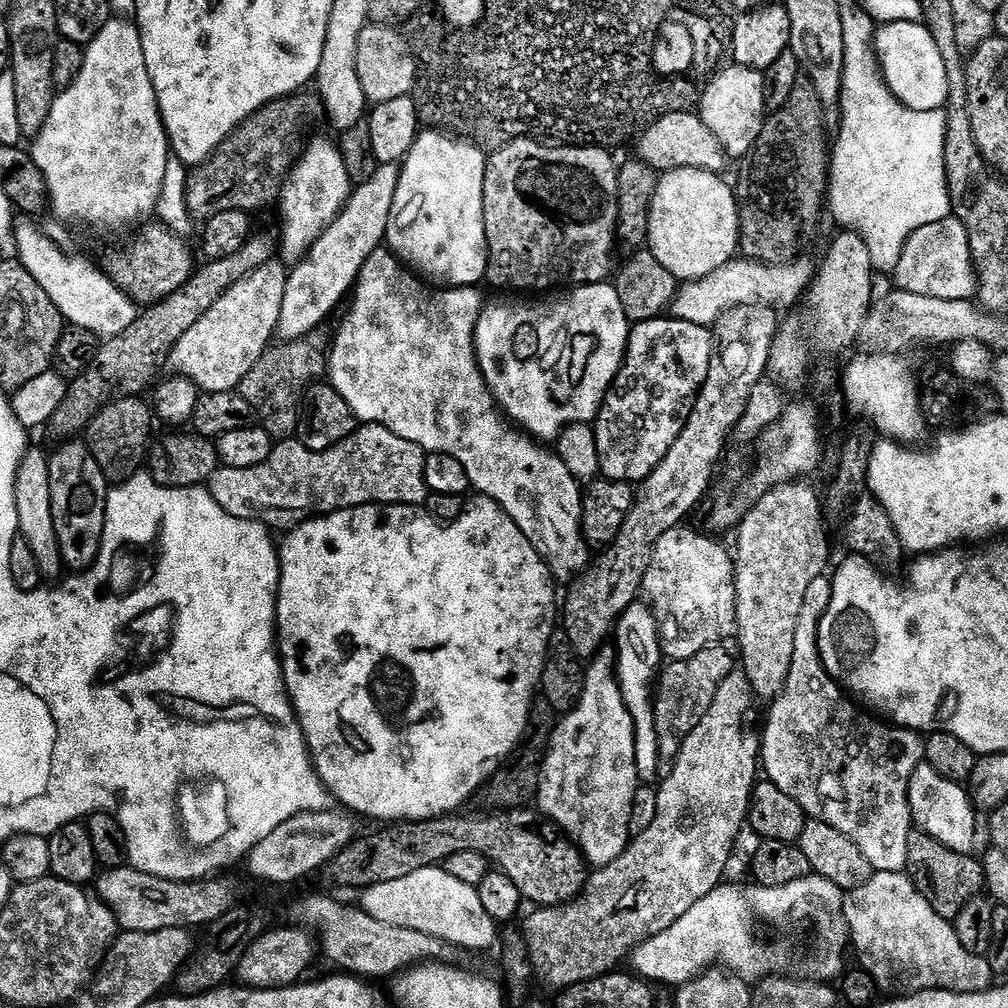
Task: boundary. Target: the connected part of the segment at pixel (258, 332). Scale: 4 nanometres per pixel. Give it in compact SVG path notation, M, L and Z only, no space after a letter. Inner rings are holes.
M271 262L246 275L240 282L230 286L230 290L223 292L218 302L182 334L176 345L167 355L167 367L178 376L189 376L200 387L201 393L208 392L235 392L240 383L249 373L250 368L263 356L263 352L273 343L280 327L282 314L282 294L286 294L286 282L289 269L283 263Z

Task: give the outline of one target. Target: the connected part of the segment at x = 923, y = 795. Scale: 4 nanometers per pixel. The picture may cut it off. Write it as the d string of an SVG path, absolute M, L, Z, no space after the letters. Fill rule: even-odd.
M927 762L920 764L910 778L908 801L912 811L912 823L927 836L942 842L947 849L971 855L976 844L977 809L963 783L947 780Z

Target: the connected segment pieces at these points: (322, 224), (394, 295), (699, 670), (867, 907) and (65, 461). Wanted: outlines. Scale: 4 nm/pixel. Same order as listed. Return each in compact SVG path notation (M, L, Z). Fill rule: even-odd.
M316 140L303 149L302 155L291 167L278 199L280 220L284 223L278 235L278 252L284 255L282 260L285 265L295 266L308 255L312 246L304 244L312 244L329 224L336 221L337 214L348 203L353 191L354 182L348 176L339 147L333 141L331 144L328 140Z
M381 246L376 249L376 252L373 256L370 257L367 262L362 266L360 275L356 277L356 282L354 285L354 291L351 293L350 301L352 300L352 305L348 308L348 313L340 320L340 329L331 337L330 340L330 351L328 353L328 367L327 367L327 379L334 385L338 390L338 394L342 394L342 398L346 398L346 402L350 406L350 410L354 410L357 421L366 423L366 424L381 424L386 426L390 430L394 430L394 434L398 434L398 438L406 438L406 442L414 442L418 446L422 446L425 450L425 453L441 452L442 454L452 455L465 467L466 474L469 476L469 482L473 489L480 491L479 495L481 497L493 500L506 512L508 517L513 520L518 526L518 530L522 530L522 534L526 539L532 544L540 544L540 548L548 548L548 556L552 556L549 561L551 571L554 573L555 579L557 581L566 580L565 582L571 581L573 579L574 573L577 570L583 569L585 565L589 563L588 560L588 549L589 545L585 543L582 539L582 488L580 492L581 485L578 483L578 480L572 476L570 470L566 468L565 462L557 456L556 452L553 451L551 447L545 446L543 443L537 442L533 437L525 434L523 431L517 430L515 427L507 426L504 428L505 421L502 419L501 413L498 411L498 405L495 400L492 399L492 393L488 391L488 383L484 381L484 376L480 372L480 365L476 363L476 323L480 321L480 313L482 311L482 303L480 304L480 288L479 287L449 287L447 290L442 290L446 292L435 292L432 288L427 288L428 285L419 275L413 274L403 263L396 258L392 252L389 251L387 247Z
M713 646L706 650L698 650L685 660L668 660L663 665L654 688L654 707L656 710L656 733L658 734L658 754L660 765L657 777L663 778L674 770L674 762L682 750L682 742L706 718L706 710L714 702L718 688L728 674L734 669L732 656L724 646Z
M873 871L866 883L844 897L844 917L851 947L860 955L859 967L874 978L881 993L892 998L930 990L984 992L993 987L994 973L987 959L970 954L958 942L953 921L942 918L916 889L912 877L900 872Z
M64 442L49 459L50 506L53 510L54 530L61 558L71 571L83 573L92 567L100 553L100 543L106 526L106 502L110 481L102 466L84 442Z

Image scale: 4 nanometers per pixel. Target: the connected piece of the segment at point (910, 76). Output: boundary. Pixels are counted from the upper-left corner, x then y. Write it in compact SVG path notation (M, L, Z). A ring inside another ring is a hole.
M898 21L881 25L874 37L881 75L892 95L912 111L936 111L948 102L949 79L936 42L925 23Z

